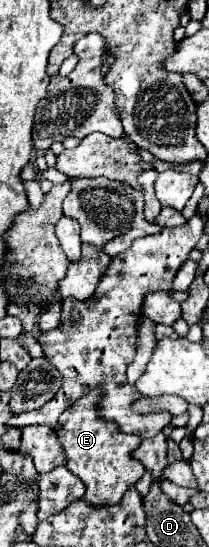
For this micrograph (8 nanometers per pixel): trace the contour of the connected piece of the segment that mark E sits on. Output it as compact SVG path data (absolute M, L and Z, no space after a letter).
M94 387L60 415L54 433L68 457L66 467L86 485L84 499L92 505L112 505L118 503L126 489L144 473L144 465L132 457L132 451L140 445L142 437L138 433L122 433L116 423L104 421L100 417L100 399L102 387Z

